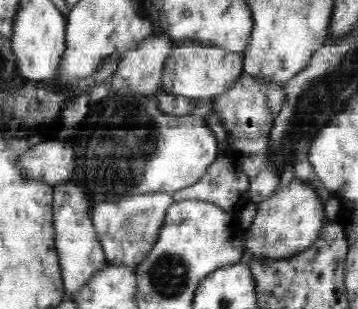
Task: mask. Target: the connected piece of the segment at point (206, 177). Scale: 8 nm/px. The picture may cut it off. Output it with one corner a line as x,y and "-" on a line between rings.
207,112
205,116
206,125
214,131
214,135
218,139
218,156
217,158
209,165
207,172
197,182
192,183
191,186
181,188
177,192
172,193
174,202
179,202
181,199
187,198
197,198
202,199
205,202
213,202
219,208
227,211
227,214
234,216
239,215
241,210
247,206
249,203
249,190
250,182
247,172
243,171
235,161
233,157
223,156
223,149
226,148
225,142
225,130
222,123
218,119
218,116
213,112

